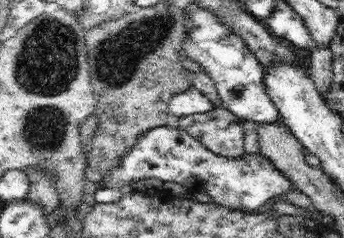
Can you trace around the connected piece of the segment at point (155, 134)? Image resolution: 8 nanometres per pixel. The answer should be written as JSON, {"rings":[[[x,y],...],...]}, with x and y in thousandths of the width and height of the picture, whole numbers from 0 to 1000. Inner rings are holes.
{"rings":[[[453,534],[422,563],[375,626],[375,639],[328,702],[297,756],[305,786],[355,794],[407,752],[506,761],[547,794],[596,803],[613,845],[669,882],[735,891],[773,845],[837,811],[855,782],[837,739],[808,714],[791,676],[756,639],[727,651],[709,639],[695,664],[660,664],[622,647],[564,584],[541,546],[506,534]]]}

